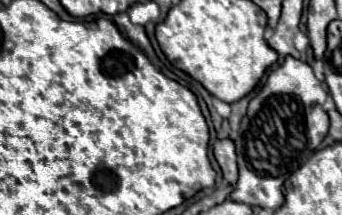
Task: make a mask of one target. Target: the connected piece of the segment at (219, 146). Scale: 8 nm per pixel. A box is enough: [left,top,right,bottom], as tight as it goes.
[214,139,238,181]

